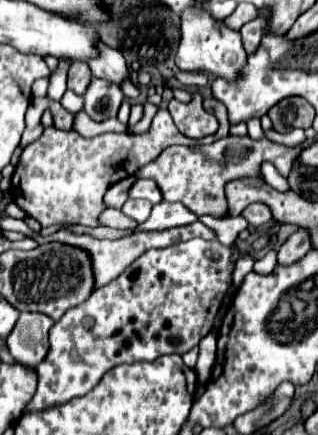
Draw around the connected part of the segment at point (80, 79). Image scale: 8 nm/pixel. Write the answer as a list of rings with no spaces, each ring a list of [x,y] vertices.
[[[71,64],[69,68],[69,78],[67,78],[67,88],[73,90],[75,94],[83,94],[91,82],[91,70],[87,64]]]

